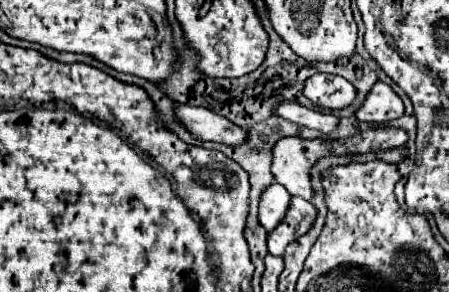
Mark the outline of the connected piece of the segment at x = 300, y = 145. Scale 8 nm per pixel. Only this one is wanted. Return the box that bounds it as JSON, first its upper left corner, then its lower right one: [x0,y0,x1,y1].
[272,136,316,200]

